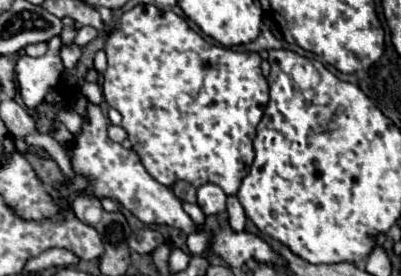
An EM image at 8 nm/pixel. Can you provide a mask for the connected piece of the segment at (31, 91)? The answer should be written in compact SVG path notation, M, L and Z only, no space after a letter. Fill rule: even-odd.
M54 37L48 43L48 51L42 57L22 55L16 61L18 95L32 117L36 117L38 105L46 97L46 93L56 85L58 77L64 71L58 51L60 51L60 37Z

